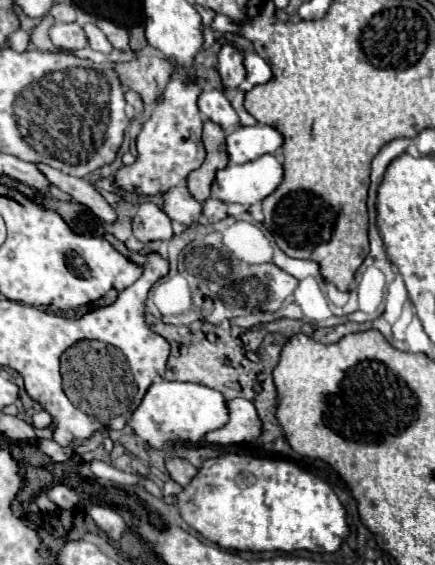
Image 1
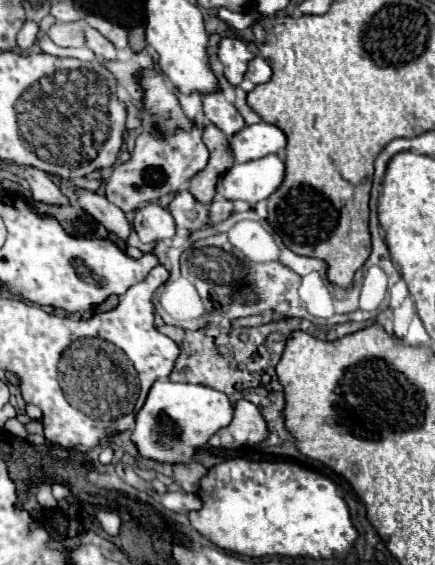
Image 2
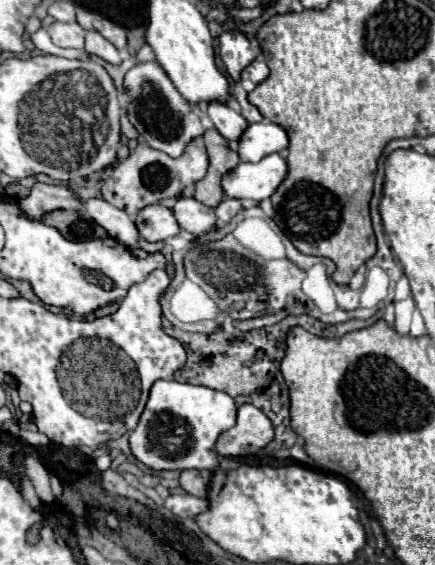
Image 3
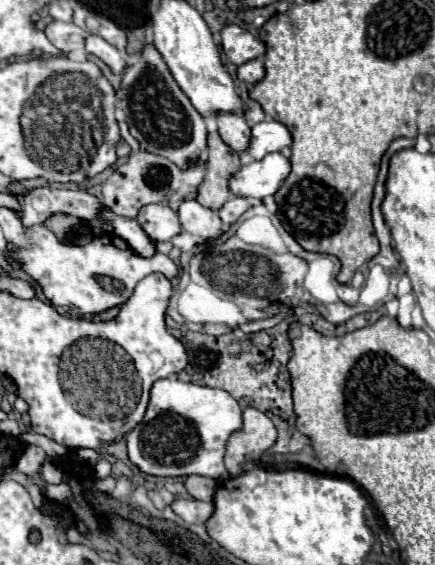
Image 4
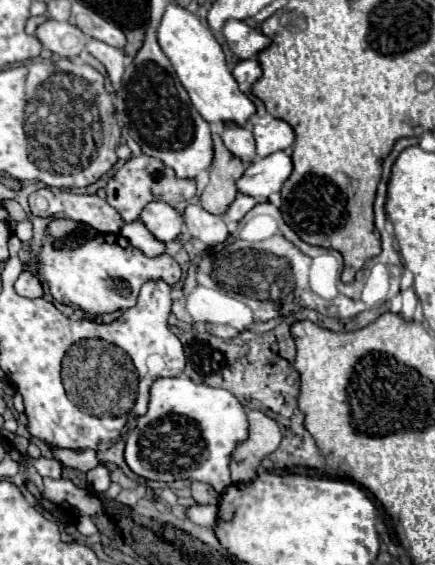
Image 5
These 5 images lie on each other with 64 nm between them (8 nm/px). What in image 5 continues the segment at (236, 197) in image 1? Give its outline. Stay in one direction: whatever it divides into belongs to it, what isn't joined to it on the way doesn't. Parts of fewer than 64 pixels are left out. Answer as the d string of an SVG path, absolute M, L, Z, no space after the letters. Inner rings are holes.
M284 152L270 154L248 164L244 176L238 180L238 190L254 198L268 198L272 192L280 192L284 180L292 174L292 160Z

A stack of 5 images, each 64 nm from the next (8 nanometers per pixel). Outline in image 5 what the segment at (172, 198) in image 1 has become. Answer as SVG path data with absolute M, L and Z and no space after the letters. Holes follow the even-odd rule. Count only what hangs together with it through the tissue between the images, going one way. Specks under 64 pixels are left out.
M192 204L186 208L184 224L186 224L186 230L208 248L212 248L214 244L222 244L230 236L222 216L214 216L198 204Z

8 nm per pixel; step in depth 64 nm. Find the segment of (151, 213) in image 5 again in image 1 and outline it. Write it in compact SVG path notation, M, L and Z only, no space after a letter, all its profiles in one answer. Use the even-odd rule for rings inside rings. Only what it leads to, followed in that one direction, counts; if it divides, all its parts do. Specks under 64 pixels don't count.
M144 202L138 206L138 212L132 220L134 236L140 242L152 242L152 240L170 240L174 236L172 232L172 220L166 216L166 212L152 204Z

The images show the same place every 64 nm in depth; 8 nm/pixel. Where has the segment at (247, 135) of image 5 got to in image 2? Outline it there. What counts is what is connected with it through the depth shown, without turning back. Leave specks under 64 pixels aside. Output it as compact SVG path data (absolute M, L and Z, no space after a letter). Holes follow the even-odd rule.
M214 92L214 94L206 94L202 96L204 102L204 114L206 118L218 126L228 138L232 138L236 132L240 132L240 128L244 128L244 118L240 116L240 112L226 102L226 98L222 96L222 92Z

